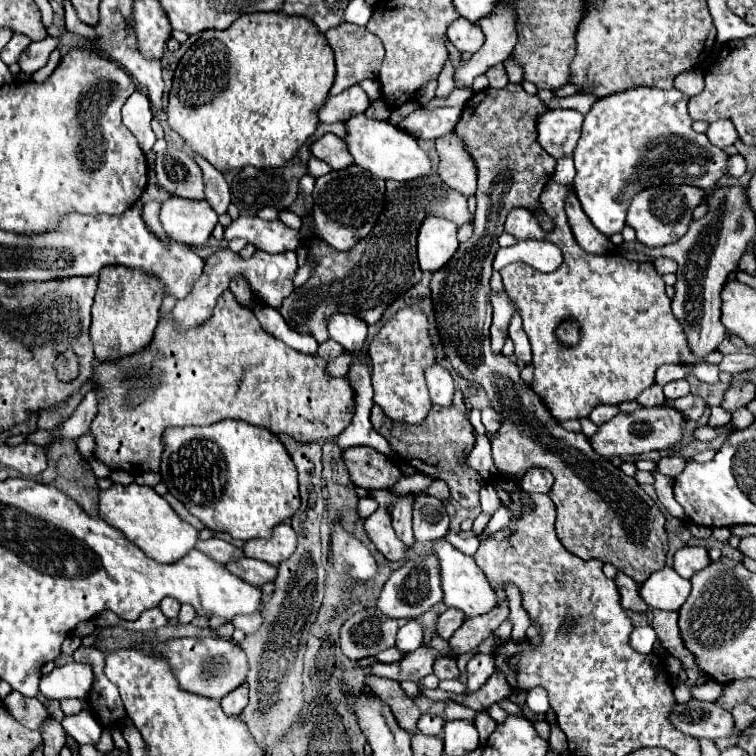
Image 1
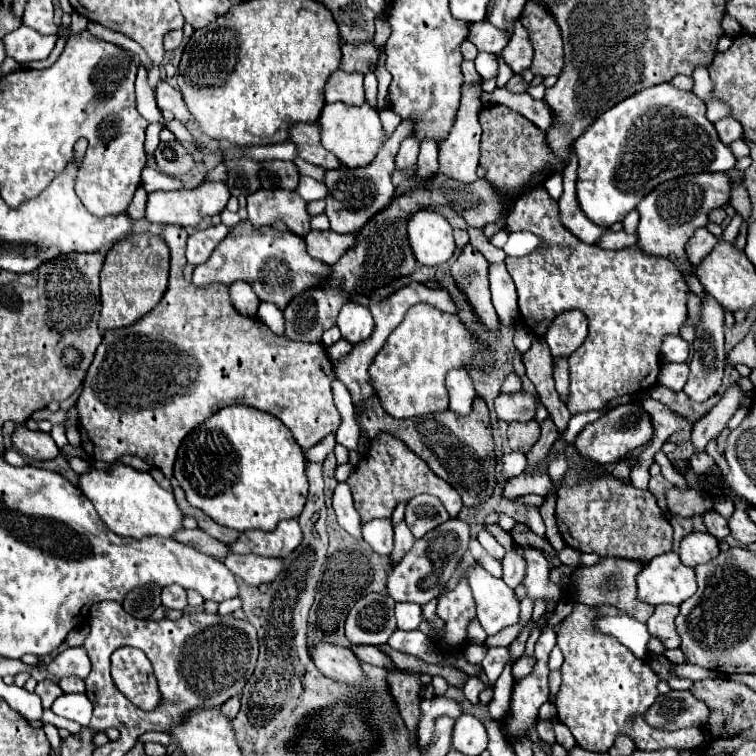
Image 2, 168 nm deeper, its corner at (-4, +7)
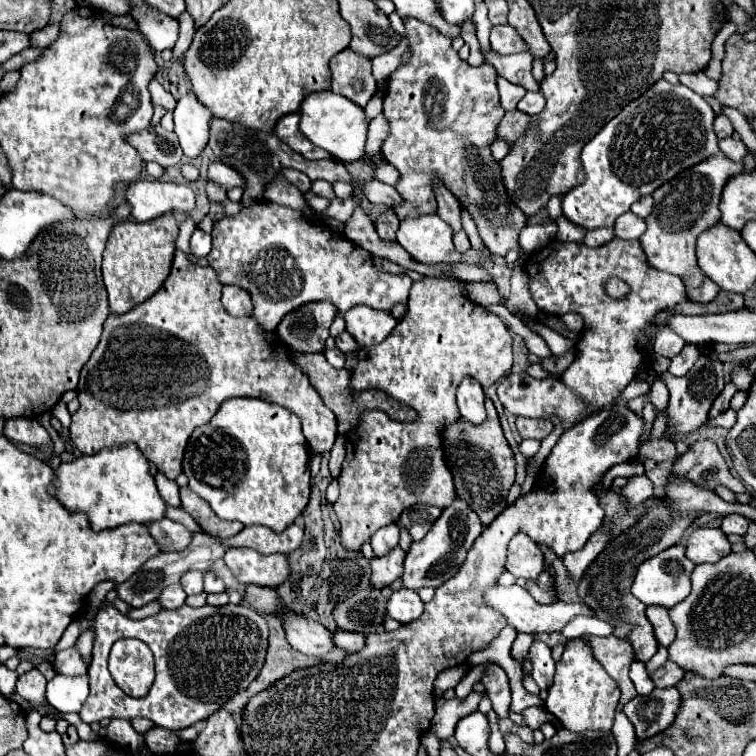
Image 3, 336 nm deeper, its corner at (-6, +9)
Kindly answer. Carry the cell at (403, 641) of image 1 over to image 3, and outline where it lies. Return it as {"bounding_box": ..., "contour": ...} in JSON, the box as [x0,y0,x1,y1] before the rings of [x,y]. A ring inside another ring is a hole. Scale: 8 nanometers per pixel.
{"bounding_box":[387,589,423,623],"contour":[[[399,589],[399,591],[393,591],[393,595],[389,597],[387,613],[401,623],[411,623],[419,619],[419,615],[423,613],[423,601],[415,591]]]}

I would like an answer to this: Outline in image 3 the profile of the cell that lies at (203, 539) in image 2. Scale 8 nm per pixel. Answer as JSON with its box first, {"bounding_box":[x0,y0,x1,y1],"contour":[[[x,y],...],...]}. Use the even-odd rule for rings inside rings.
{"bounding_box":[149,519,193,551],"contour":[[[161,519],[159,523],[151,523],[149,533],[163,551],[183,551],[185,547],[189,547],[193,539],[193,533],[185,525],[175,523],[171,519]]]}

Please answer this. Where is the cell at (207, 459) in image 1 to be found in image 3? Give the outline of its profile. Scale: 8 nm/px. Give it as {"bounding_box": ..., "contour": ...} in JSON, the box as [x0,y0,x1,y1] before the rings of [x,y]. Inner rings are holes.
{"bounding_box":[183,397,311,531],"contour":[[[235,397],[227,399],[215,417],[197,427],[189,437],[183,473],[189,479],[191,491],[209,503],[213,513],[223,521],[239,521],[243,525],[265,525],[273,531],[283,531],[295,521],[309,503],[311,477],[309,477],[309,449],[301,433],[301,421],[281,405],[261,399]]]}

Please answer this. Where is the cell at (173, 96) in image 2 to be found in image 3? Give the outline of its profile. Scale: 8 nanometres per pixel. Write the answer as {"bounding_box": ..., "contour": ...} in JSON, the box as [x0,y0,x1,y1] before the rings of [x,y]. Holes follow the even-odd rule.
{"bounding_box":[175,93,211,157],"contour":[[[187,93],[177,101],[175,133],[179,137],[181,149],[187,157],[197,157],[209,139],[209,121],[211,113],[197,101],[193,93]]]}

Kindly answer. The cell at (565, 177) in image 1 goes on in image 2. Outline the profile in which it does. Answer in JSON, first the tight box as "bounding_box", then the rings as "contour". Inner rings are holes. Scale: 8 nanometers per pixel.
{"bounding_box":[545,173,563,201],"contour":[[[557,173],[557,175],[551,175],[547,181],[545,181],[545,189],[547,189],[547,193],[557,201],[559,197],[561,197],[561,193],[563,193],[563,179],[561,179],[561,175]]]}

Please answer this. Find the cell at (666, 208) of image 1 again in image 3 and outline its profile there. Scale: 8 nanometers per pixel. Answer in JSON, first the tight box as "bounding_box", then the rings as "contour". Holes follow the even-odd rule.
{"bounding_box":[639,153,743,303],"contour":[[[717,153],[713,159],[707,159],[687,171],[681,171],[675,179],[661,185],[653,193],[655,207],[651,215],[645,217],[647,231],[639,239],[641,247],[655,269],[679,275],[683,279],[687,287],[687,297],[695,303],[709,303],[719,293],[719,287],[697,267],[695,239],[699,233],[705,231],[705,227],[719,223],[721,191],[727,185],[727,181],[739,175],[741,171],[743,171],[741,163],[733,163],[723,153]]]}

